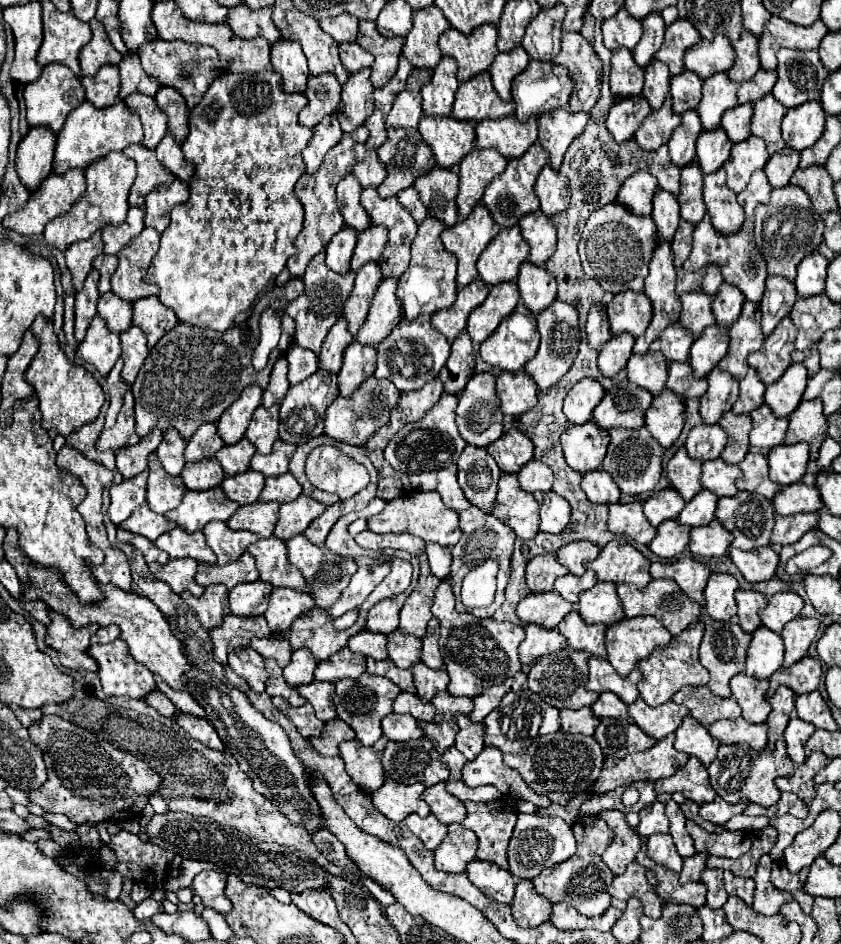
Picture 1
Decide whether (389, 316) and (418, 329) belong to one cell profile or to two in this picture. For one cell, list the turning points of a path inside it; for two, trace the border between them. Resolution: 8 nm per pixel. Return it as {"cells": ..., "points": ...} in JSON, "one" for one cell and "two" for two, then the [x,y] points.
{"cells":"two","points":[[376,347],[400,324],[404,316]]}

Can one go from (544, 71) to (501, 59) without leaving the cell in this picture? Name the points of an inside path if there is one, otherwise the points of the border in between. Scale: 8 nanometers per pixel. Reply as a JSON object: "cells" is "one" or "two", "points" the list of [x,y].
{"cells":"two","points":[[513,100],[511,93],[513,81],[515,81],[515,77],[518,74],[521,74],[528,67],[531,60]]}

